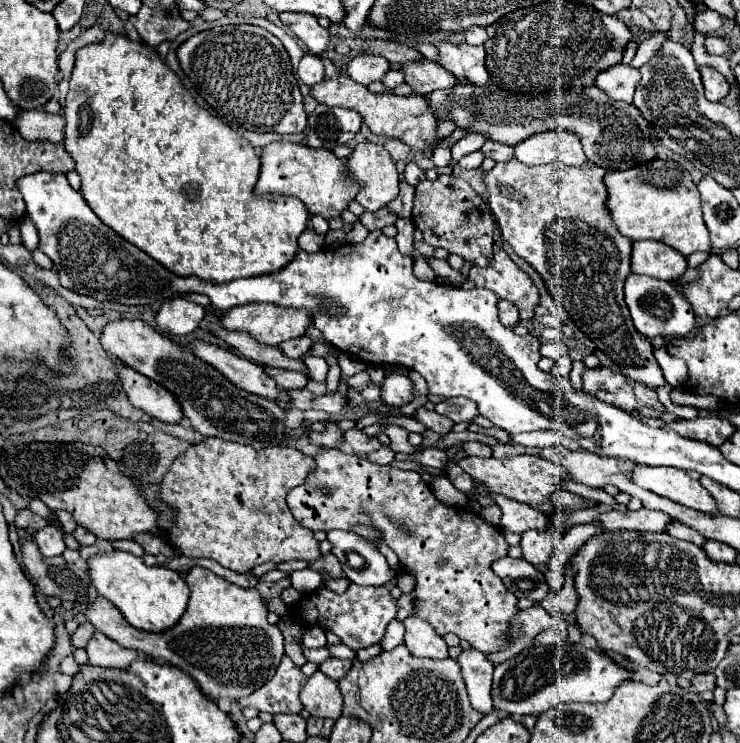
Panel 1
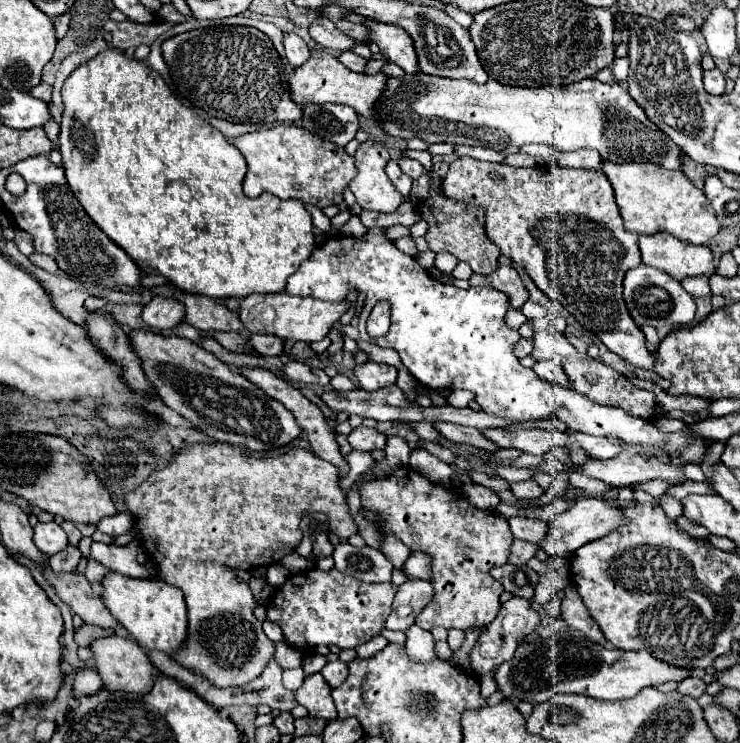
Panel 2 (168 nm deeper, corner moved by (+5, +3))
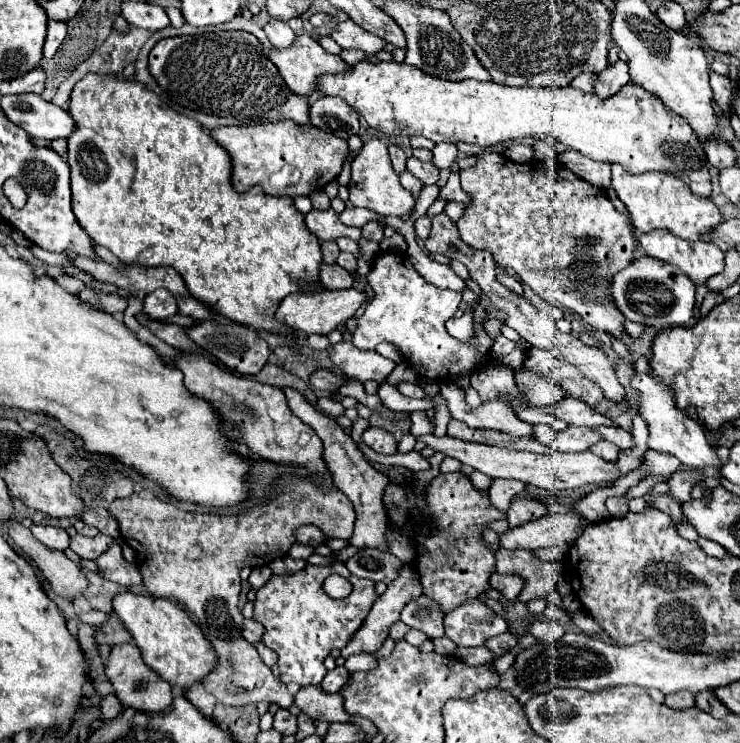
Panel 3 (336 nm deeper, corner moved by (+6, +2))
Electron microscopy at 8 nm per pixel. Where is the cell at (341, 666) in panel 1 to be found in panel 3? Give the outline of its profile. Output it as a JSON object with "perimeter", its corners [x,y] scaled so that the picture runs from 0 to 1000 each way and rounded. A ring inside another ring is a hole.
{"perimeter":[[[455,895],[450,903],[445,903],[445,906],[439,908],[439,914],[434,917],[434,925],[436,925],[442,933],[455,933],[455,930],[464,925],[464,919],[469,917],[469,911],[472,911],[472,903],[469,903],[464,895]]]}

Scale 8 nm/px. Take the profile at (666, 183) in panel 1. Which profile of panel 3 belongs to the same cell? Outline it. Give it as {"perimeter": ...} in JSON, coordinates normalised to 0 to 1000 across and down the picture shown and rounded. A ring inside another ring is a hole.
{"perimeter":[[[826,222],[826,227],[828,227],[826,252],[834,260],[836,271],[847,279],[855,306],[864,314],[904,308],[915,319],[923,319],[928,324],[945,324],[950,316],[958,316],[977,297],[964,271],[955,265],[936,262],[934,254],[918,238],[901,236],[901,233],[853,236],[850,230],[842,230],[839,222]]]}

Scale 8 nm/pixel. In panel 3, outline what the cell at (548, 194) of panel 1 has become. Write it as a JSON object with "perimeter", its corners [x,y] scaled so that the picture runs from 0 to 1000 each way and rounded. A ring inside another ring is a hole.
{"perimeter":[[[664,206],[647,209],[639,225],[623,230],[623,254],[636,265],[636,273],[628,276],[628,287],[618,297],[623,322],[631,330],[661,335],[674,359],[693,362],[731,402],[772,416],[807,445],[845,456],[845,424],[828,410],[823,384],[834,365],[853,357],[864,324],[850,292],[828,279],[818,254],[785,244],[755,217],[696,219]]]}

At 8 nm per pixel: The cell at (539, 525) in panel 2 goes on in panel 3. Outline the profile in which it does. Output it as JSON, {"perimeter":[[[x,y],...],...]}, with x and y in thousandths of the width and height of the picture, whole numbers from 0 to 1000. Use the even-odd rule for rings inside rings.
{"perimeter":[[[701,672],[691,677],[685,688],[685,701],[688,701],[688,709],[699,709],[699,707],[709,707],[715,701],[728,699],[736,690],[739,690],[739,682],[734,677],[718,674],[718,672]]]}

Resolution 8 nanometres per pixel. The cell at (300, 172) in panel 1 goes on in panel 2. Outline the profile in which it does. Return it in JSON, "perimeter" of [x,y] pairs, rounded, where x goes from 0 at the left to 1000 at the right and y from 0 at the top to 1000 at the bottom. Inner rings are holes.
{"perimeter":[[[376,167],[349,178],[335,178],[319,183],[314,194],[332,213],[335,231],[330,240],[330,261],[341,266],[354,258],[368,258],[381,269],[400,266],[411,275],[438,280],[465,269],[462,258],[484,231],[478,213],[470,210],[465,199],[446,188],[435,188],[432,183],[424,183],[397,167]]]}

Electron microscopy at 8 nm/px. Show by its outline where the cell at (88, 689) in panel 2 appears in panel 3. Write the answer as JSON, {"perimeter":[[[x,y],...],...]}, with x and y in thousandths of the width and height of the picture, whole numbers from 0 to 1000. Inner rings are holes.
{"perimeter":[[[153,933],[136,938],[136,960],[139,960],[145,968],[158,965],[158,962],[164,960],[164,952],[166,952],[166,949],[161,946],[161,941],[158,941]]]}

